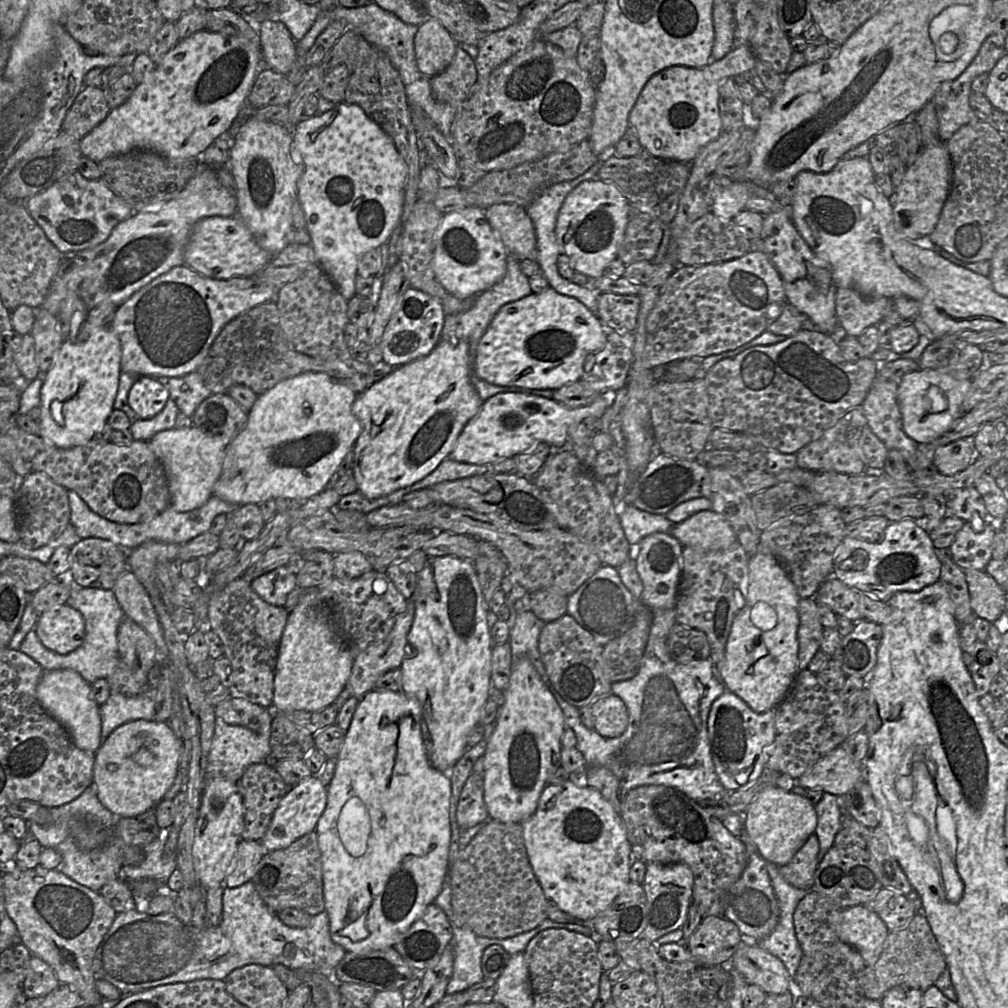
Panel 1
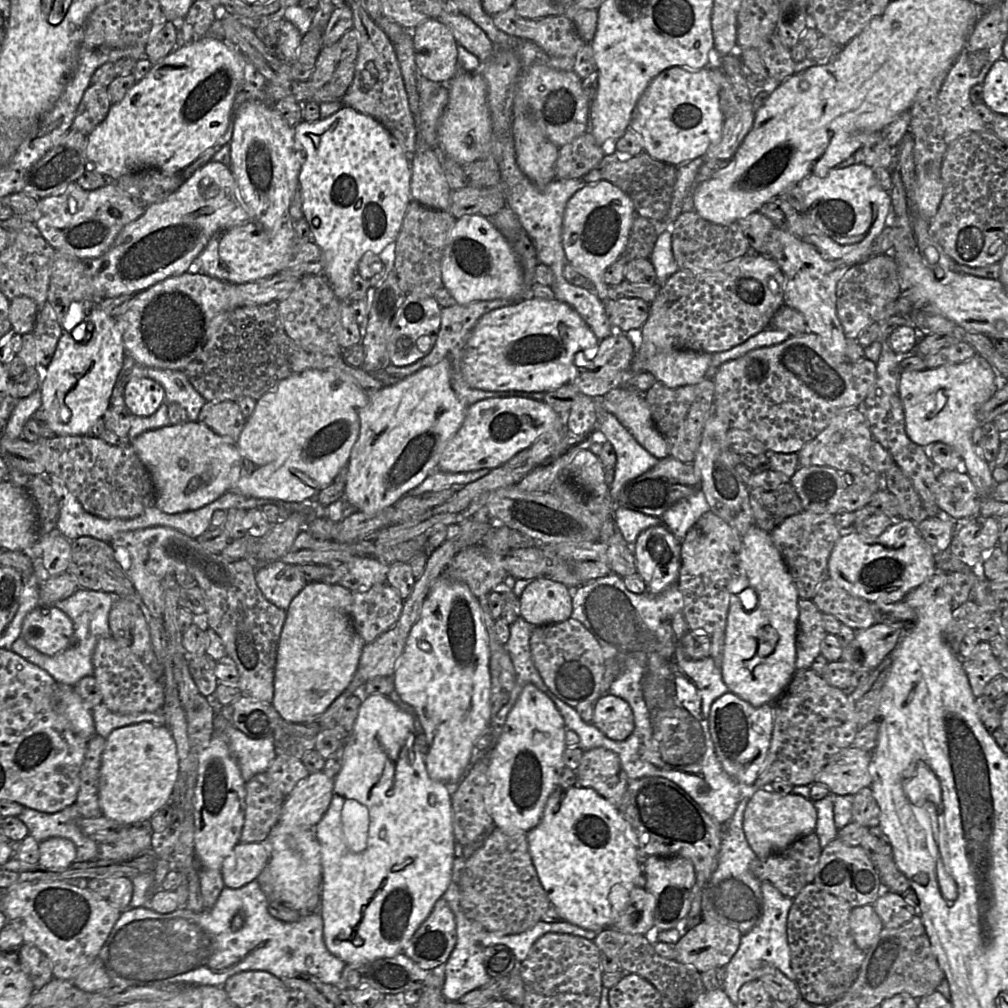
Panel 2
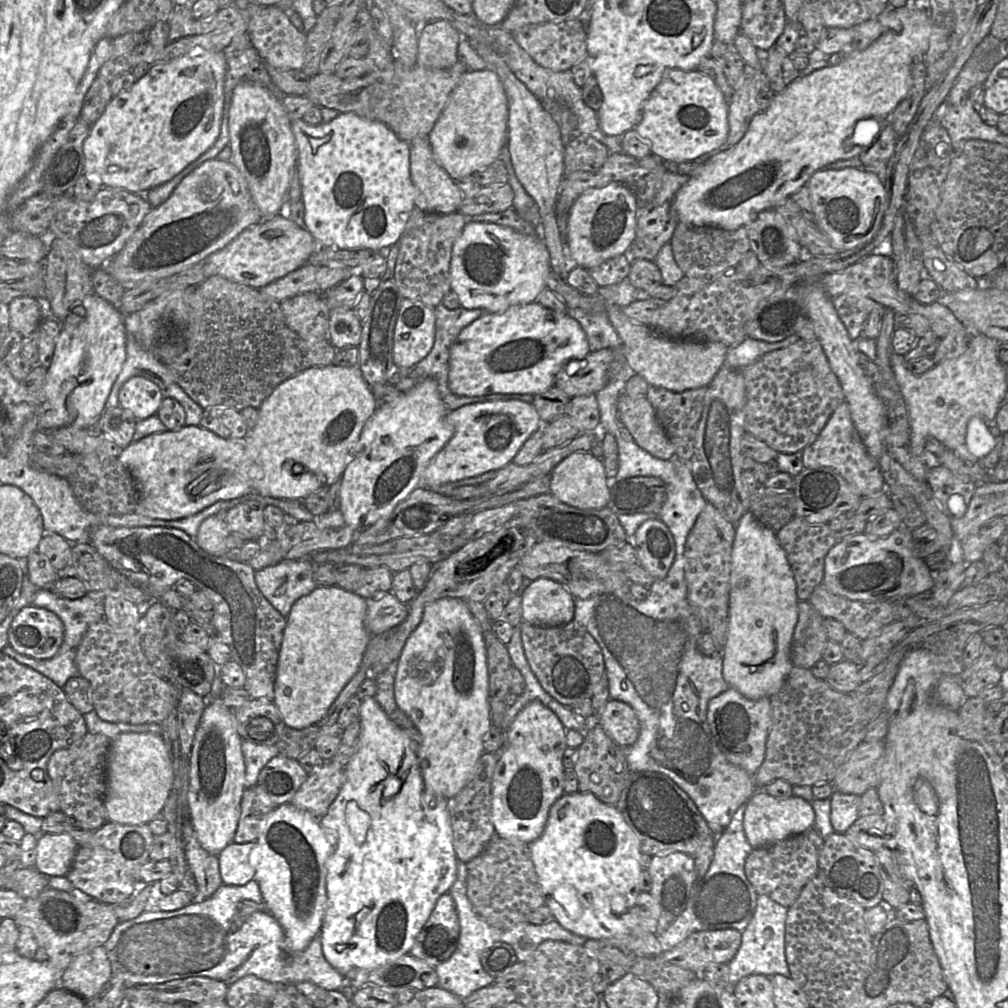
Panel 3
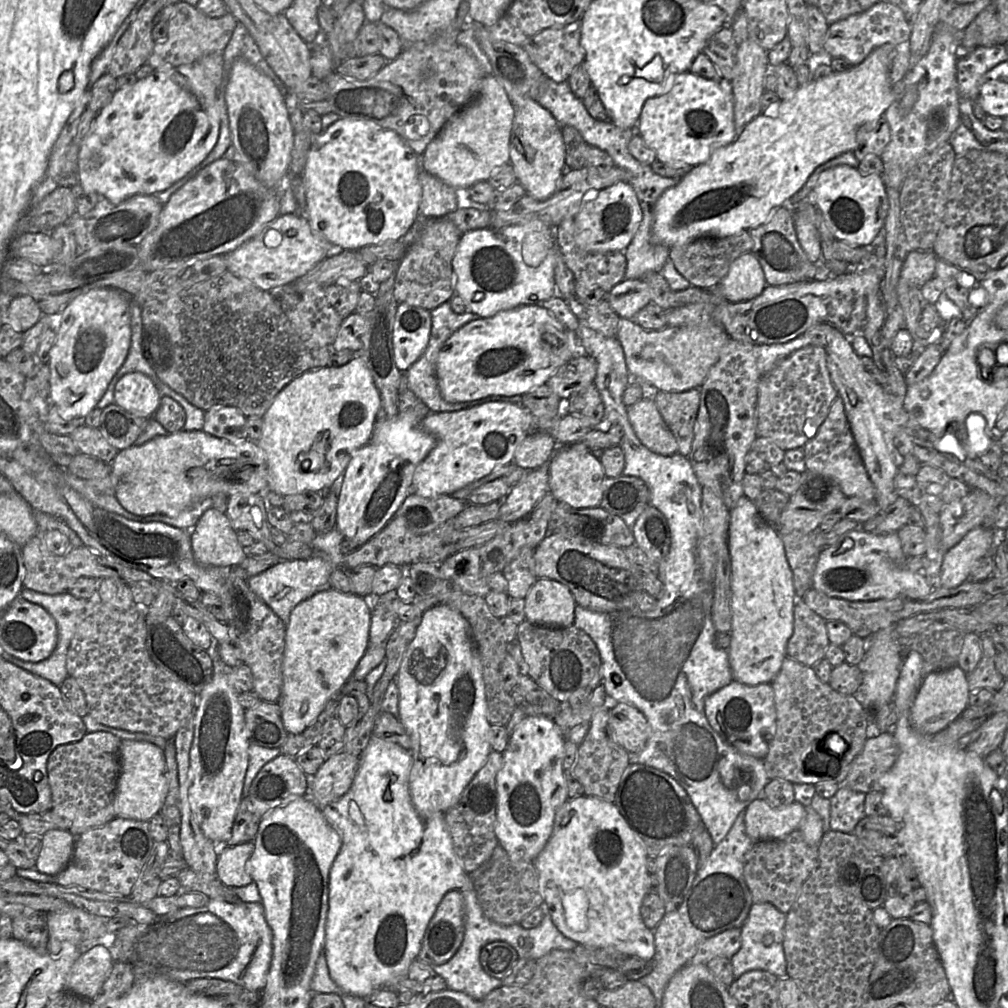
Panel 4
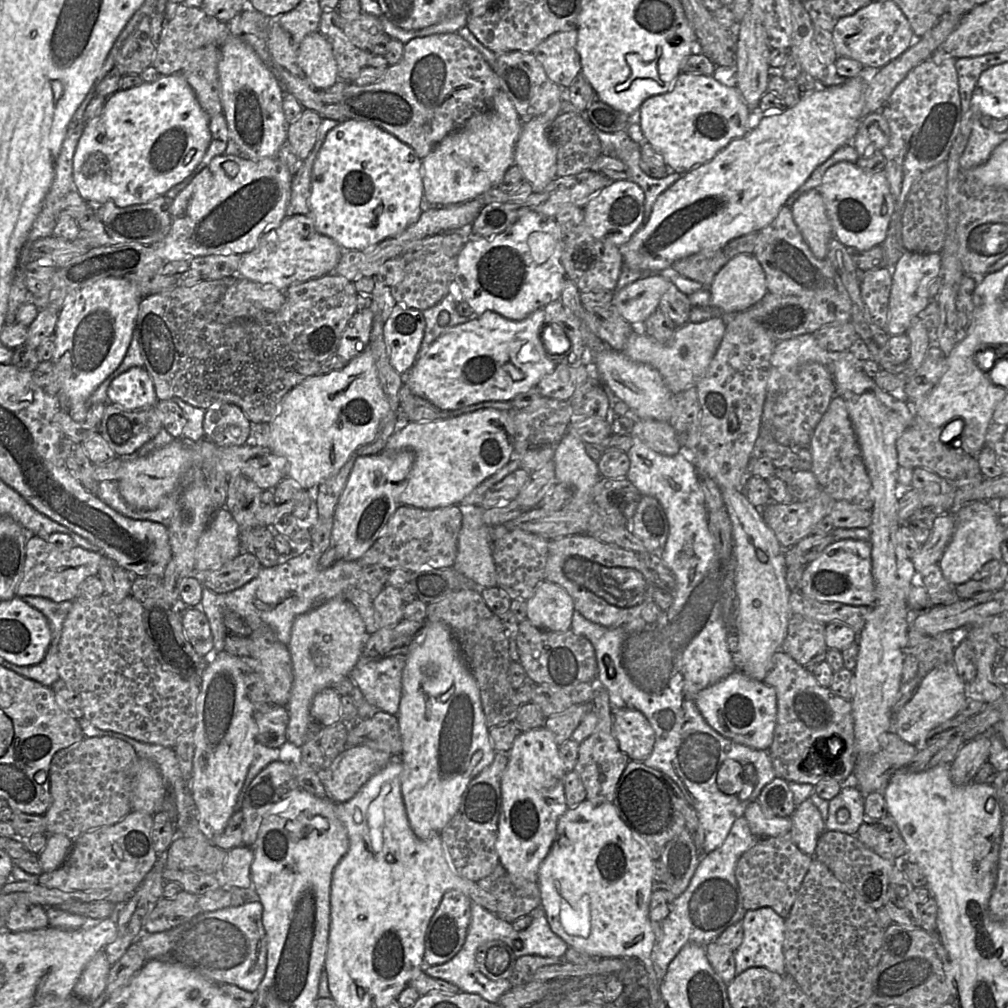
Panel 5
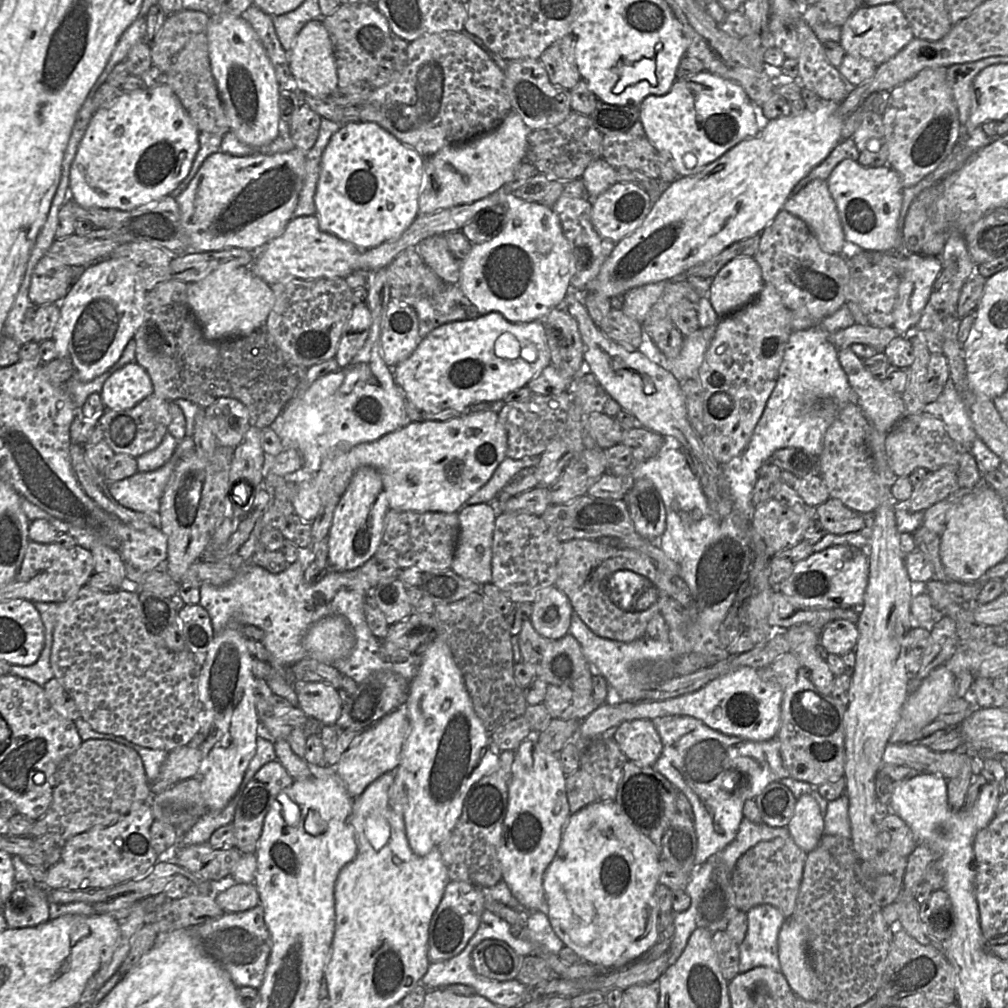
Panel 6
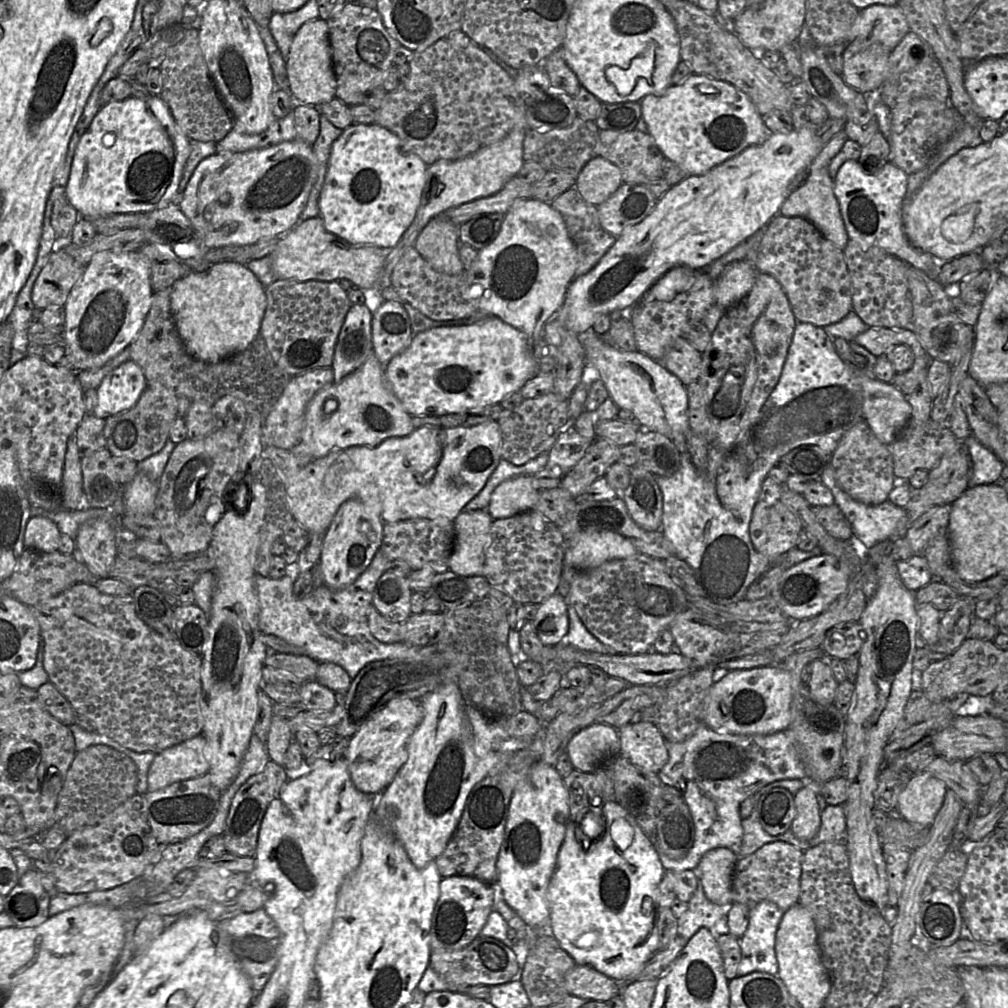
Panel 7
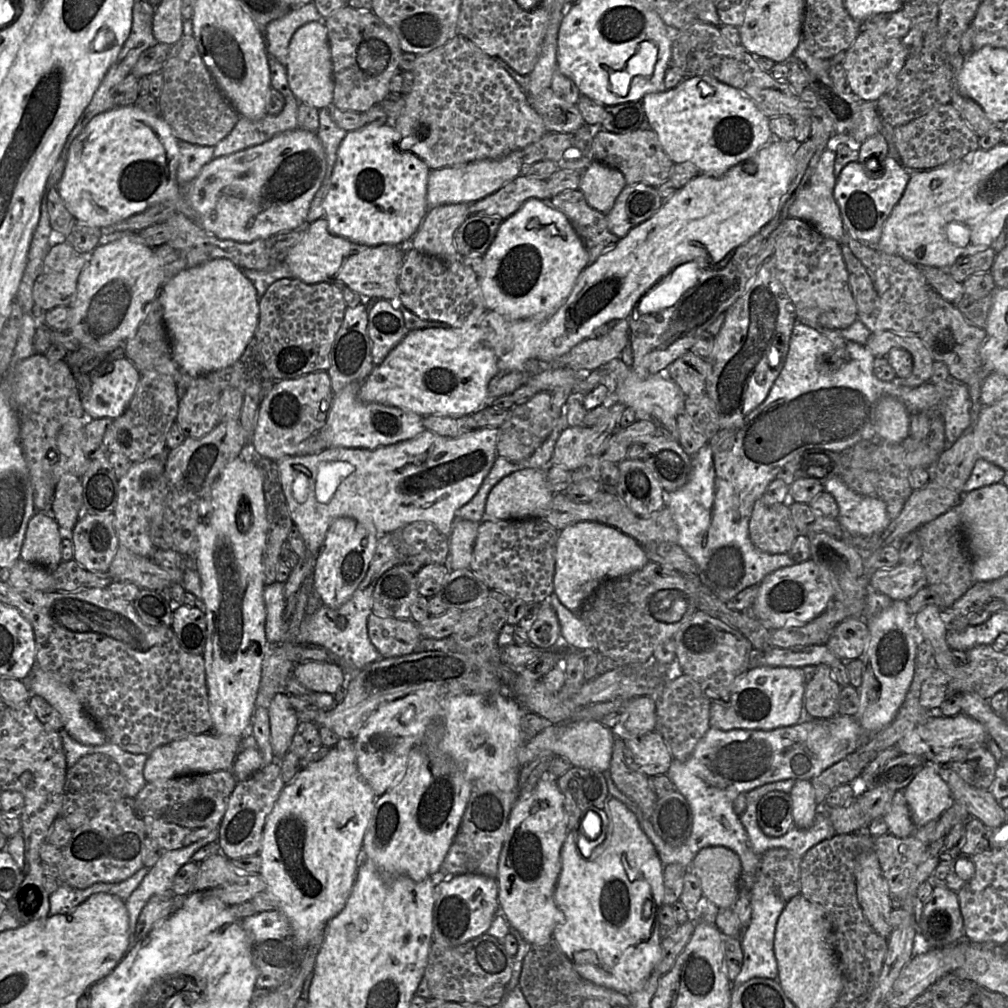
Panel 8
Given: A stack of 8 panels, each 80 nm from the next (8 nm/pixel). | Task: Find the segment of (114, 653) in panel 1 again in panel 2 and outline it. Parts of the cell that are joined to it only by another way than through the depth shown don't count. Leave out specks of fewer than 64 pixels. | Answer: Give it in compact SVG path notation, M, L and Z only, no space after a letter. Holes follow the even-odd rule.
M78 588L70 597L54 604L73 622L74 641L70 647L55 656L48 656L28 645L23 638L18 638L11 651L46 671L59 685L74 686L83 677L93 676L95 647L100 639L111 636L108 617L115 598L106 592Z

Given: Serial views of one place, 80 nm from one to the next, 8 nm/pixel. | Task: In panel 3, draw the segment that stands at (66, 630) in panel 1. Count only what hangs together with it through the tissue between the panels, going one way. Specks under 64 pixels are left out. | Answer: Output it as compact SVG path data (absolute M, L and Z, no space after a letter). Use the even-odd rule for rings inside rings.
M34 605L22 608L8 630L8 645L35 659L51 659L64 639L64 625L53 612Z

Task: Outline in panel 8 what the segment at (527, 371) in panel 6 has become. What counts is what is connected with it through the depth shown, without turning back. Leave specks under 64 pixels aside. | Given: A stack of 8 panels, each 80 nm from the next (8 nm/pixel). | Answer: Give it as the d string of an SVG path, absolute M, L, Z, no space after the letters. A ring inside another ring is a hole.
M480 326L408 331L403 340L361 383L359 398L419 415L462 417L486 405L488 384L500 373L495 353L485 345Z

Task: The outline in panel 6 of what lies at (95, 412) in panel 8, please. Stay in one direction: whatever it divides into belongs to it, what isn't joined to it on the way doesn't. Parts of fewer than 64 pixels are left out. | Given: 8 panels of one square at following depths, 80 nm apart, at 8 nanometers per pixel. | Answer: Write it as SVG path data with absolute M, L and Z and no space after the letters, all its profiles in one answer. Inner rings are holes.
M136 362L115 371L104 383L99 394L106 410L135 407L154 393L149 374Z

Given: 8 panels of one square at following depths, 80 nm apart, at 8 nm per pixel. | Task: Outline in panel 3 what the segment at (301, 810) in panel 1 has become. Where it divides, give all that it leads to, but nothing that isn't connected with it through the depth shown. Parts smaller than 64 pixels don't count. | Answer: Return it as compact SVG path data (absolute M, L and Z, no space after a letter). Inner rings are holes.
M326 761L308 775L290 801L317 818L324 816L346 780L345 768Z

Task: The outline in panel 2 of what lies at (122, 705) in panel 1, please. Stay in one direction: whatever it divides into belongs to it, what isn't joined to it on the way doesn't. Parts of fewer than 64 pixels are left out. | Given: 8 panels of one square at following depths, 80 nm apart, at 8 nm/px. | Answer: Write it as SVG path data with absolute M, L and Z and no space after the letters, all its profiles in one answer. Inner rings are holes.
M101 703L92 710L92 715L96 734L105 739L107 739L115 729L144 721L159 726L165 726L165 719L162 711L154 713L141 712L119 714L110 711L106 705Z

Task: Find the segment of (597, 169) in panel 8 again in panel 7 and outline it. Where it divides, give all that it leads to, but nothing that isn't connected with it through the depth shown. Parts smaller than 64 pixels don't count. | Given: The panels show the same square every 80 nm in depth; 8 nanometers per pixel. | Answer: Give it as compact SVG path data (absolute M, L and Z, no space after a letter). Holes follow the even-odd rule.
M595 156L582 168L575 182L575 188L583 199L599 206L623 183L620 169L602 157Z

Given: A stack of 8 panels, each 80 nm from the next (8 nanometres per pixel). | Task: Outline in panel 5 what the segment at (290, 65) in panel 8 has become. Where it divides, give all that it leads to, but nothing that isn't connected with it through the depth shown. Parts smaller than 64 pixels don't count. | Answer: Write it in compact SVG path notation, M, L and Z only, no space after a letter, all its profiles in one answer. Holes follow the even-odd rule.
M320 31L308 34L298 45L298 64L317 90L329 88L339 80L332 46Z

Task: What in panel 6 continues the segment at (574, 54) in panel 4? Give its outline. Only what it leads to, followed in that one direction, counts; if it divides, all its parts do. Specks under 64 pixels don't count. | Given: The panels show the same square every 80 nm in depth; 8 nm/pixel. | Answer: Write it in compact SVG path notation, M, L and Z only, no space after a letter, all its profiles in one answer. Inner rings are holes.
M568 34L543 51L539 58L553 85L570 91L581 79L574 55L574 38Z

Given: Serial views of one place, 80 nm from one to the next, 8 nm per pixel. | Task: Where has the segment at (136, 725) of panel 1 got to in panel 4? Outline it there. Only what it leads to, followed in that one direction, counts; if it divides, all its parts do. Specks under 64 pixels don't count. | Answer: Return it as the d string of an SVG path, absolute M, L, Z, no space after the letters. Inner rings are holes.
M122 740L119 755L121 772L113 801L116 816L149 822L160 813L168 792L164 750L150 742Z

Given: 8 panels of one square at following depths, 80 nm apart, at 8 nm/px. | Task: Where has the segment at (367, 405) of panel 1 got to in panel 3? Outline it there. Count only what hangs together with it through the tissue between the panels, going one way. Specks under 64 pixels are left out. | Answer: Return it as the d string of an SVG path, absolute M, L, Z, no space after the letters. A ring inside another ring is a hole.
M427 378L396 399L379 404L351 449L349 462L341 475L339 510L344 523L355 531L366 529L386 518L413 490L421 486L422 474L452 436L447 410L433 378Z

